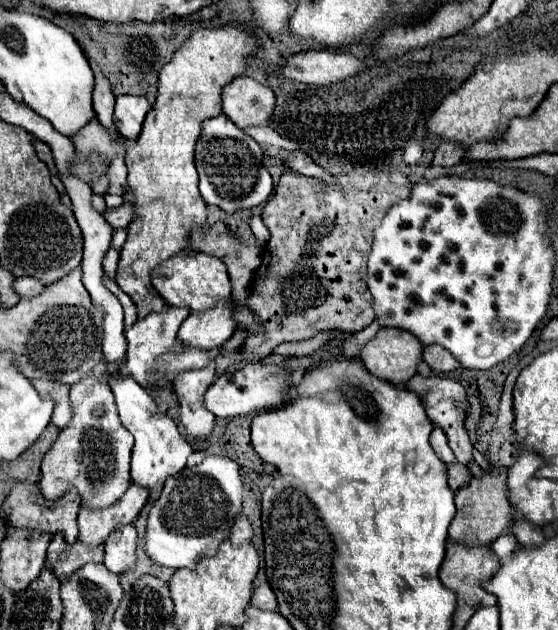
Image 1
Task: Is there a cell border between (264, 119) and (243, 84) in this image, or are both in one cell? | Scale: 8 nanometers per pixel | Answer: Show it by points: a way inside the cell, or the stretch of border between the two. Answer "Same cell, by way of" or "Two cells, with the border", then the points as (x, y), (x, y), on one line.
Same cell, by way of (251, 113)

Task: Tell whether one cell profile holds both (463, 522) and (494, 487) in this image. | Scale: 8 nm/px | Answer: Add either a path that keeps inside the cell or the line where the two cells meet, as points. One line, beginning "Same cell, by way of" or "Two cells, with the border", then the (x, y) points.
Same cell, by way of (483, 508)

